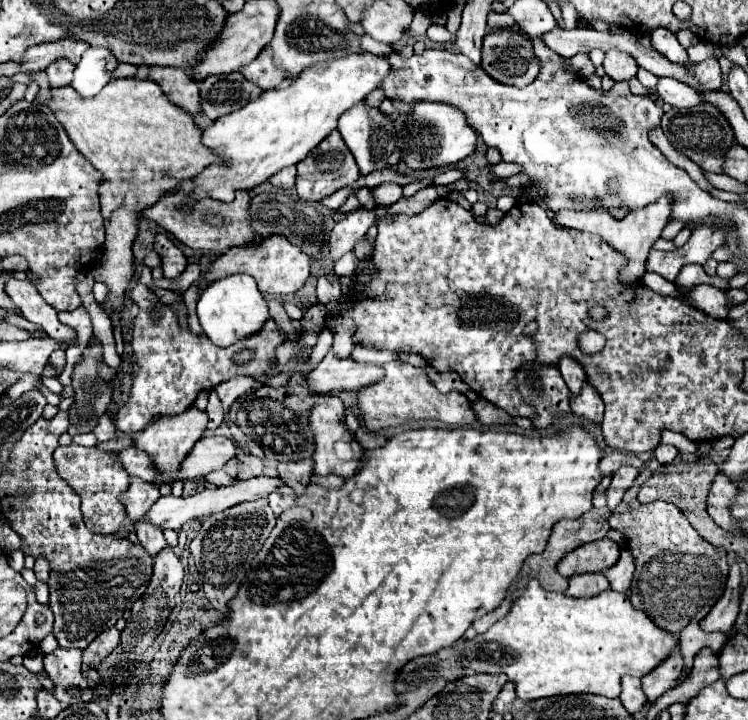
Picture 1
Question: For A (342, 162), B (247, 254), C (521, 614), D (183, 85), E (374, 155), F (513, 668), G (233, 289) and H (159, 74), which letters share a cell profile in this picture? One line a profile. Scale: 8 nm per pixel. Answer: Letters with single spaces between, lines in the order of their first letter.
A
B
C F
D H
E
G

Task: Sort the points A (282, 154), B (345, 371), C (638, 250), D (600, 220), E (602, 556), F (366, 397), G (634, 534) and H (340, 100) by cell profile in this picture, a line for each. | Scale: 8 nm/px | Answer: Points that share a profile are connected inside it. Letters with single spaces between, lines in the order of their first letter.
A H
B
C D
E
F
G

